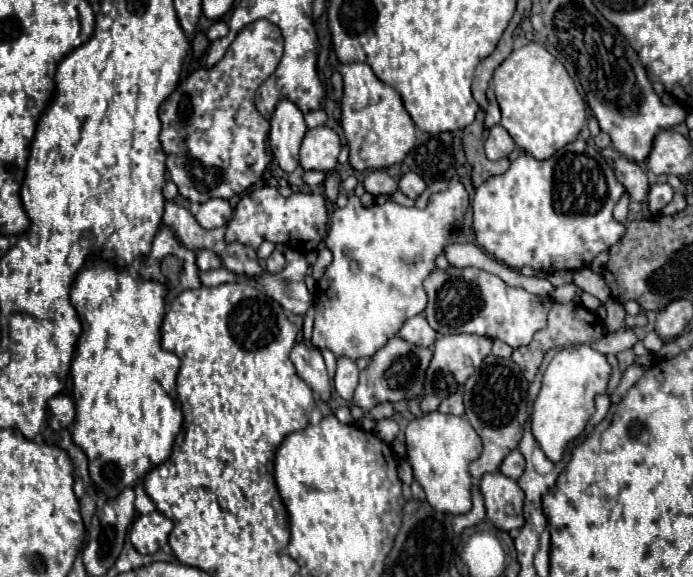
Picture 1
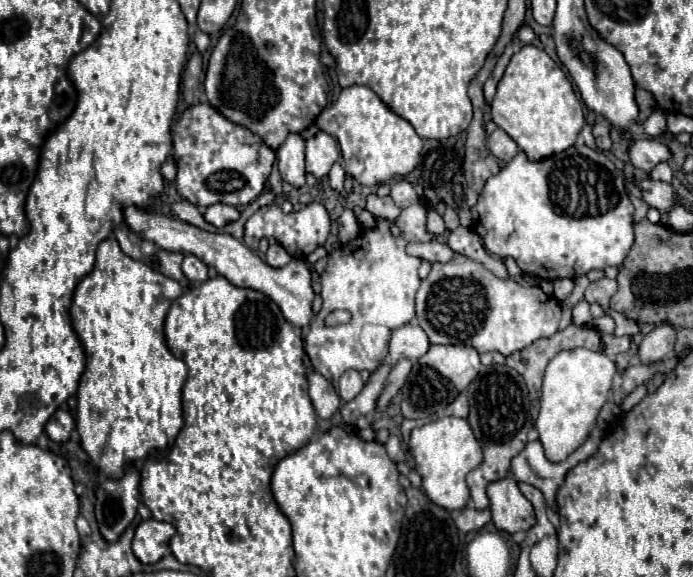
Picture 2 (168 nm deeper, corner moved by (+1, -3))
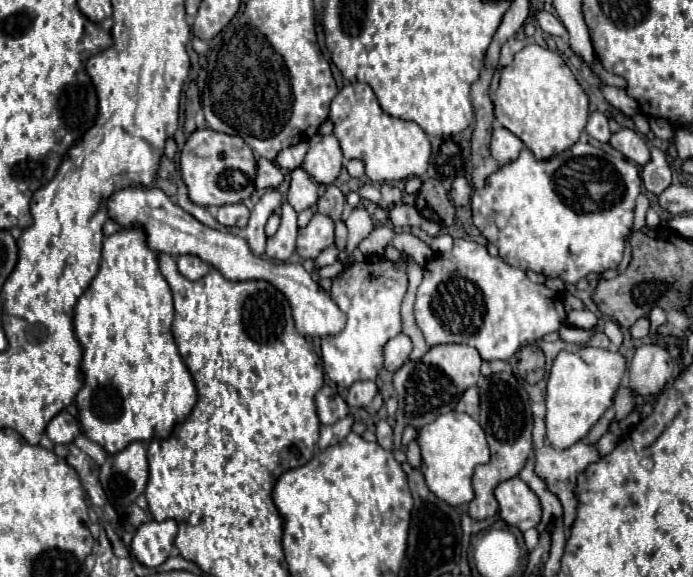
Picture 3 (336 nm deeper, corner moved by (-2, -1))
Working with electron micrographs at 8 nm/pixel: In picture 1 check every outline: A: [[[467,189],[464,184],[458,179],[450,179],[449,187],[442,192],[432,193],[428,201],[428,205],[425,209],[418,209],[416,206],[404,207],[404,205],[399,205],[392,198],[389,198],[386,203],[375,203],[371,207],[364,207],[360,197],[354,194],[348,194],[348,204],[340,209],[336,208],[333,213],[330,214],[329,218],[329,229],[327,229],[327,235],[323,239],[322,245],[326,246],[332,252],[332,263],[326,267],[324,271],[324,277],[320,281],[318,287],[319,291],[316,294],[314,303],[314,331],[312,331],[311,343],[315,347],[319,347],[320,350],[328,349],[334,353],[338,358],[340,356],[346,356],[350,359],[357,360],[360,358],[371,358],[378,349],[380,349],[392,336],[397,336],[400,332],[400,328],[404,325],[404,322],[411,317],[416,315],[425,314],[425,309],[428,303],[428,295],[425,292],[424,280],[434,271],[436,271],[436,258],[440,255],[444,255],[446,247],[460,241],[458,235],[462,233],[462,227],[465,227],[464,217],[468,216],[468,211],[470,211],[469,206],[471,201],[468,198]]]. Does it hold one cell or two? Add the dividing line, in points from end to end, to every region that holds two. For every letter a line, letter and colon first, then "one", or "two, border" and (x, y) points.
A: one

